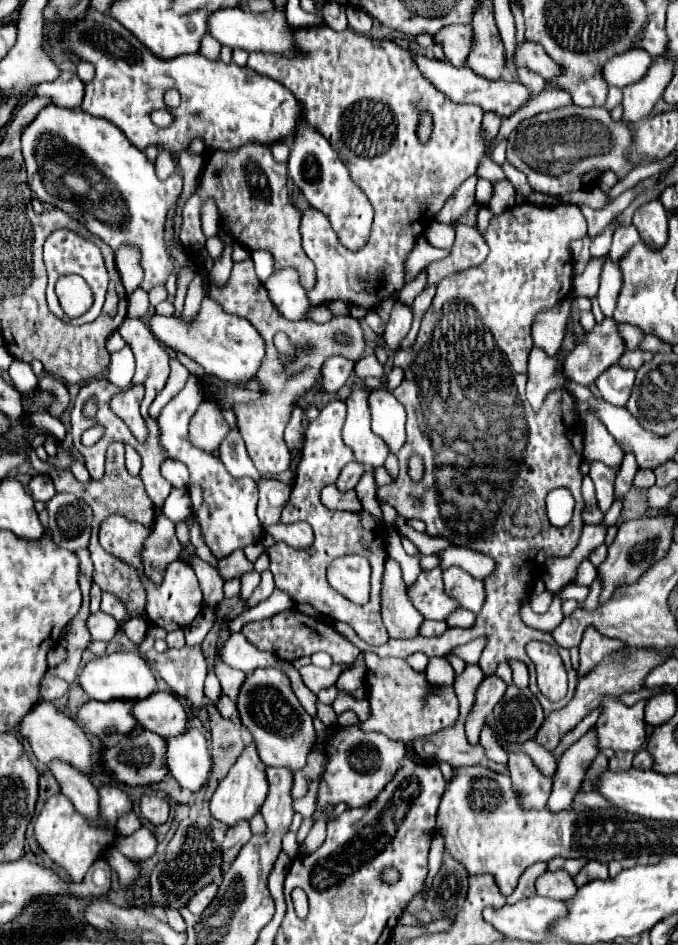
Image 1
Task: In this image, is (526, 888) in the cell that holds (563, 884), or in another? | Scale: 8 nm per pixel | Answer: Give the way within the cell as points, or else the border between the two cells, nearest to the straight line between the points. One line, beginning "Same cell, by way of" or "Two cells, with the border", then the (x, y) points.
Two cells, with the border (536, 894), (535, 883), (537, 882), (537, 879), (541, 875), (543, 875), (545, 871), (548, 870)

